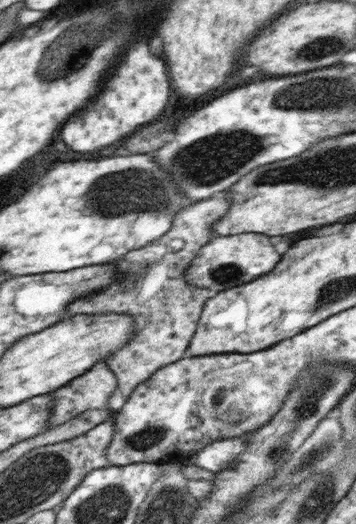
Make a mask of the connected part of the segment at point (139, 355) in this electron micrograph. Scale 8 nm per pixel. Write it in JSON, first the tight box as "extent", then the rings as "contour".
{"extent":[69,193,229,411],"contour":[[[222,193],[190,203],[175,215],[170,232],[146,247],[128,252],[126,256],[109,263],[116,267],[115,272],[117,272],[113,284],[69,305],[70,315],[121,313],[129,314],[134,318],[133,339],[127,341],[126,345],[121,345],[121,349],[117,349],[102,362],[102,368],[110,371],[115,378],[114,395],[109,399],[109,408],[112,411],[121,409],[134,388],[148,380],[160,368],[181,360],[181,355],[189,347],[190,340],[198,327],[198,321],[201,319],[202,309],[206,301],[216,293],[195,287],[190,283],[187,285],[163,283],[161,275],[179,273],[179,277],[183,277],[183,271],[190,267],[203,247],[218,237],[214,234],[213,227],[222,220],[229,208],[229,196]]]}

